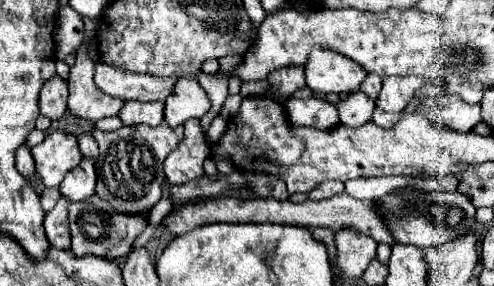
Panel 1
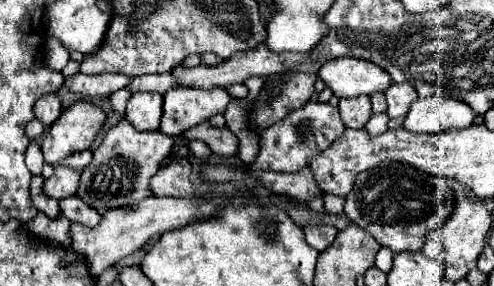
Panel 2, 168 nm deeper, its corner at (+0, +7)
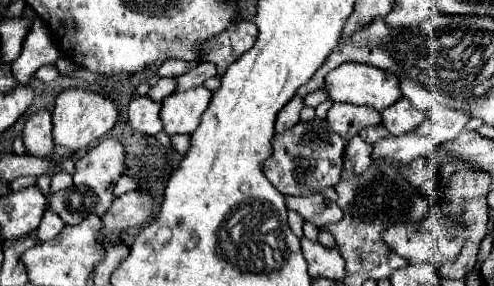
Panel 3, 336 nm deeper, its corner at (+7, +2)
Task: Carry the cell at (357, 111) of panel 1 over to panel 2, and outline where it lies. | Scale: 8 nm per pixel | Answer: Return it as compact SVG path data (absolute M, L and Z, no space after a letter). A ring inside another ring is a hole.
M368 95L340 99L338 109L340 109L340 117L342 117L344 125L352 127L352 129L362 129L372 115L372 105L370 105Z

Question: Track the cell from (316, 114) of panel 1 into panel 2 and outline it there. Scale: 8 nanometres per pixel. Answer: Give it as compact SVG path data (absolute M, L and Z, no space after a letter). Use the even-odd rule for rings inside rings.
M308 101L296 109L296 113L288 113L284 121L272 125L262 131L260 135L260 153L252 163L252 169L266 169L266 171L298 171L304 169L308 157L324 151L340 133L344 133L344 123L336 107L320 101Z

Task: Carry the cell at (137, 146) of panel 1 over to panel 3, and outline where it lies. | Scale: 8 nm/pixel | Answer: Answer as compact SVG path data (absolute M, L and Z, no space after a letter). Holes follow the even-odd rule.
M105 138L101 140L95 148L91 148L81 160L75 164L75 174L73 174L73 186L67 190L53 192L49 196L49 208L55 210L57 216L65 224L77 224L85 214L105 214L111 206L113 198L113 186L117 180L123 176L123 162L125 162L125 148L119 140L115 138Z

